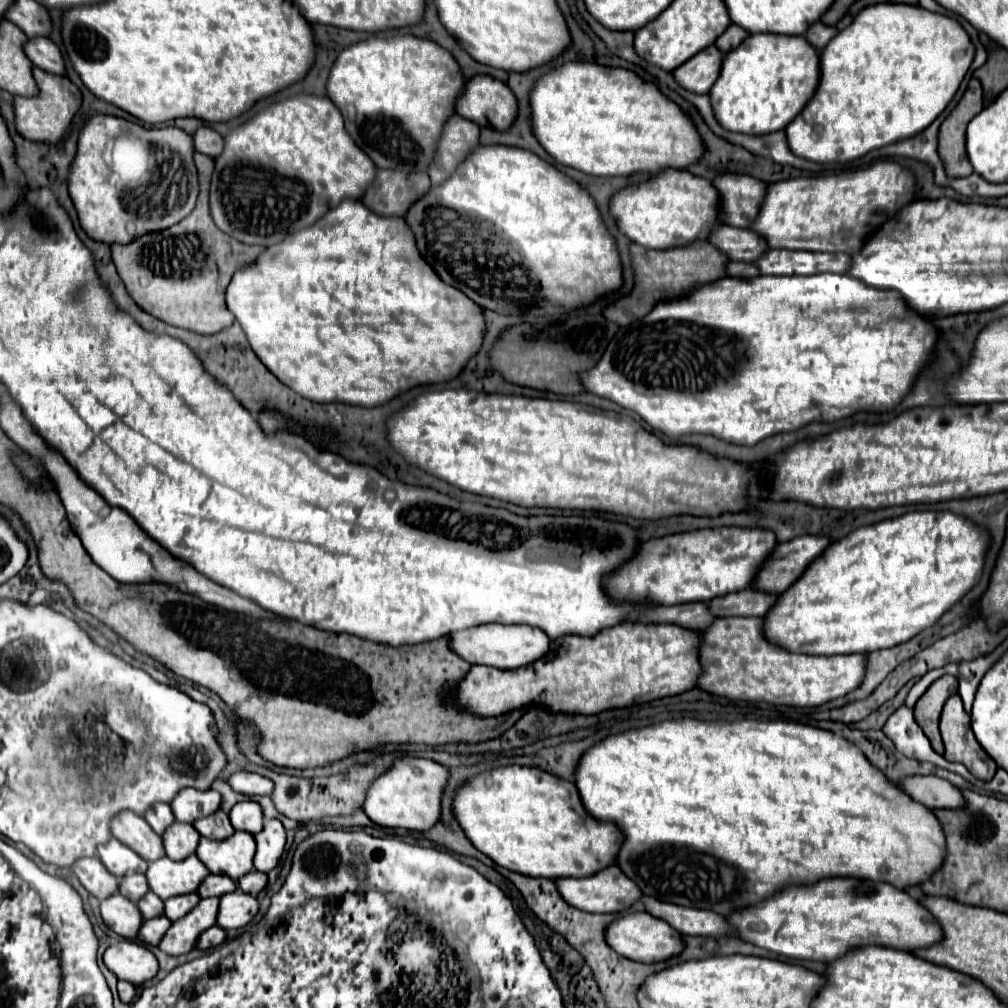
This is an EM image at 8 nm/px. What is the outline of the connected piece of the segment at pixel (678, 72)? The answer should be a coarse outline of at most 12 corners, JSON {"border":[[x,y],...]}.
{"border":[[709,46],[673,76],[685,90],[709,94],[723,52]]}

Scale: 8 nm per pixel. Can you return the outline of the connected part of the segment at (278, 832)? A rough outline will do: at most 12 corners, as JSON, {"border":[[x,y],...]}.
{"border":[[265,820],[255,834],[255,870],[271,872],[285,850],[285,828]]}

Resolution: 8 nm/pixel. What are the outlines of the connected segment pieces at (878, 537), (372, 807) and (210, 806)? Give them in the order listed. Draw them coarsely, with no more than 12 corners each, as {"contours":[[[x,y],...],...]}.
{"contours":[[[909,512],[827,546],[767,638],[867,654],[935,624],[987,530]],[[395,760],[367,790],[379,826],[427,832],[449,770]],[[181,790],[171,802],[179,822],[193,824],[221,806],[217,790]]]}

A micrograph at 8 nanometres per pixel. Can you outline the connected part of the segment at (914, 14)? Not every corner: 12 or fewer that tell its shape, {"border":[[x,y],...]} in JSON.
{"border":[[875,4],[821,50],[785,128],[813,162],[923,132],[975,46],[955,18]]}

